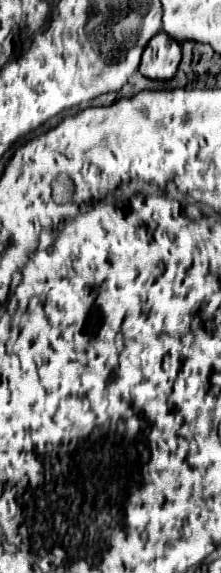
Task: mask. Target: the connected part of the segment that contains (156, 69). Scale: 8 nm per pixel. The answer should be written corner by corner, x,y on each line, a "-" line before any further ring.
160,31
156,37
152,37
152,41
146,45
142,53
140,73
148,79
168,81
176,75
180,59
182,59
180,45
164,31

